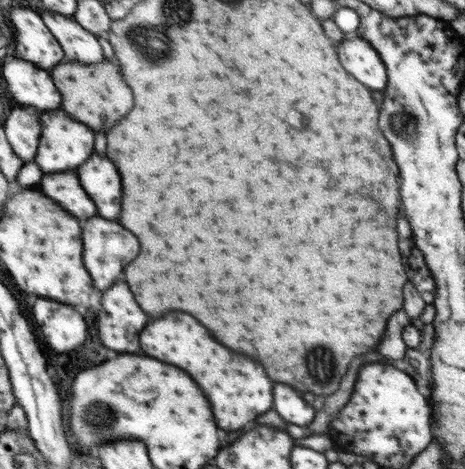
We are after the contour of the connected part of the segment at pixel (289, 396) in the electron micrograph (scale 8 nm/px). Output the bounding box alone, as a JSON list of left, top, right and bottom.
[276,384,314,427]

